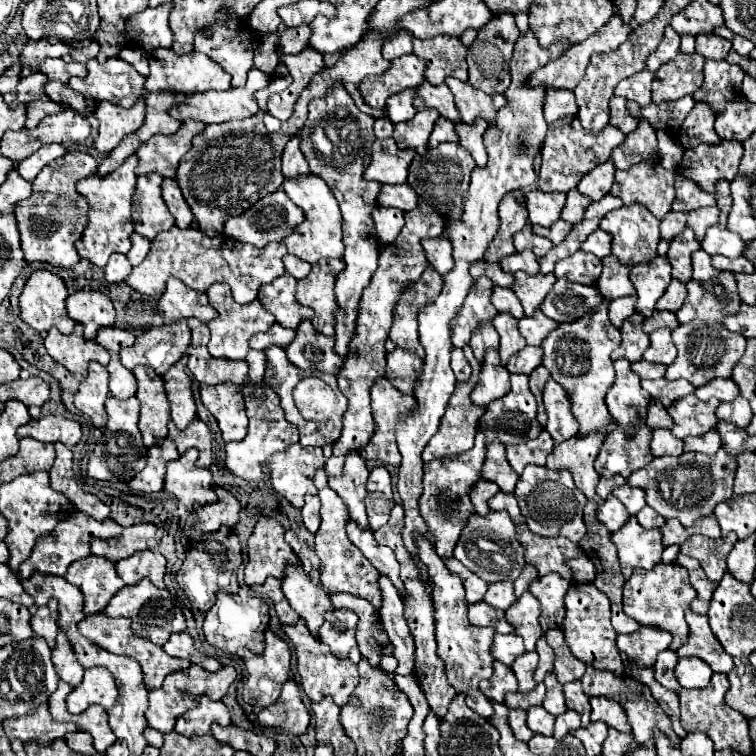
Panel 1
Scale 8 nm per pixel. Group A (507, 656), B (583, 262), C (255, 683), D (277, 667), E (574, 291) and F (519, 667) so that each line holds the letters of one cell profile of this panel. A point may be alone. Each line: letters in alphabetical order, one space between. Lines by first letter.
A
B
C D
E
F

